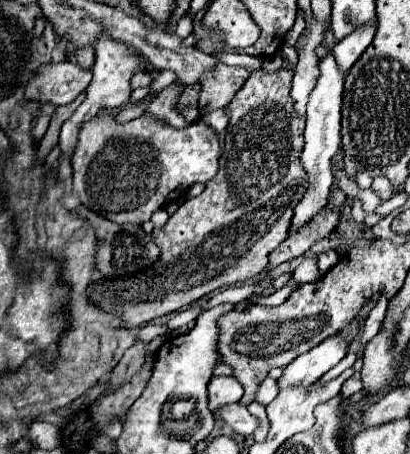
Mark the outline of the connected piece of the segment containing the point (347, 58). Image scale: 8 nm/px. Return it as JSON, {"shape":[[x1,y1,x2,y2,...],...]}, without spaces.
{"shape":[[371,20,371,22,367,22,367,26,361,26,361,30,355,30,351,36,337,42,337,46,333,48,333,54,335,54,335,60,339,62,339,68,345,74,355,64,355,60,365,52,365,48,373,40,375,32,377,32,377,22]]}

